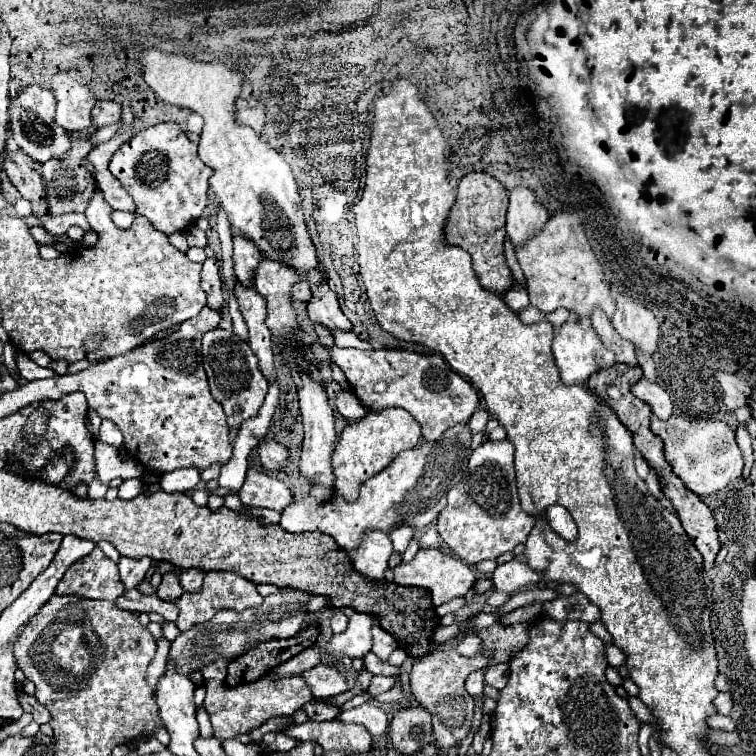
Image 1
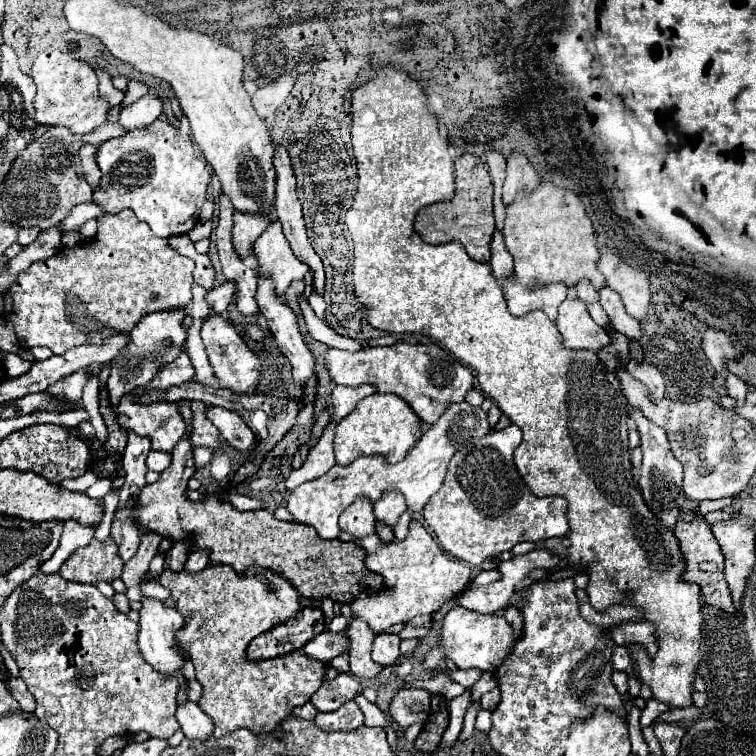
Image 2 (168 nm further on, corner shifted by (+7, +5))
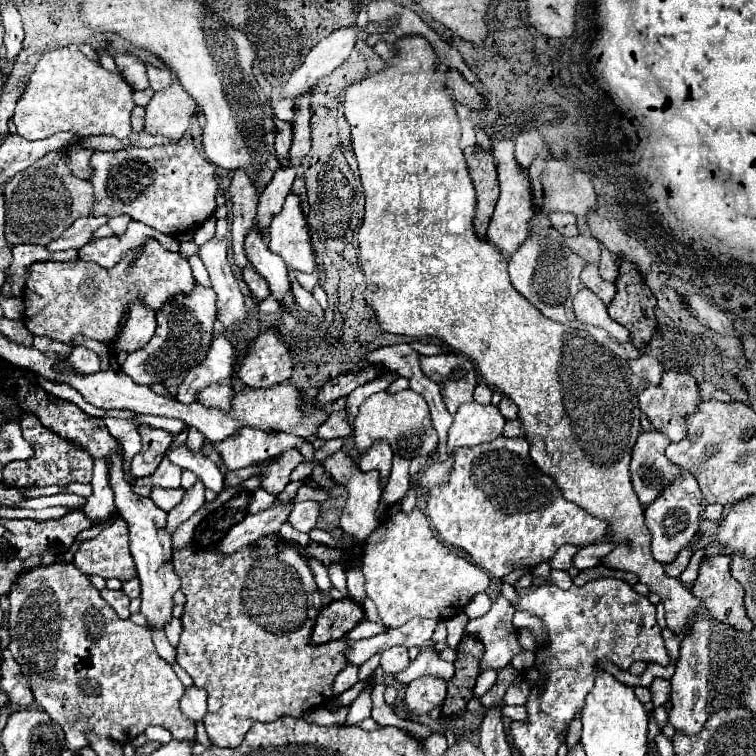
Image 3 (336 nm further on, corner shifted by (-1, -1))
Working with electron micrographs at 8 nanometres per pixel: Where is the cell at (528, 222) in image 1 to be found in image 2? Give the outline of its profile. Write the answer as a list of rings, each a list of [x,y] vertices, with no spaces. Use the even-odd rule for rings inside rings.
[[[513,151],[507,157],[507,177],[503,183],[505,207],[511,205],[511,201],[519,193],[531,193],[531,189],[535,189],[535,185],[539,185],[539,177],[537,177],[535,169],[531,167],[531,163],[527,161],[527,157],[523,153]]]

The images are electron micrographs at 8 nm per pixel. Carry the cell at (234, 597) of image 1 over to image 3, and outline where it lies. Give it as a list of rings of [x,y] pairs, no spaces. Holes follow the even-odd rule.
[[[263,535],[259,541],[255,541],[247,547],[241,547],[239,551],[235,551],[231,555],[219,555],[217,547],[207,547],[207,549],[197,549],[197,551],[189,551],[189,547],[195,547],[193,539],[185,547],[173,551],[173,567],[181,579],[181,591],[187,599],[185,611],[181,617],[183,631],[181,631],[181,641],[177,645],[177,663],[191,675],[191,679],[197,687],[203,687],[207,691],[207,715],[203,717],[203,723],[205,723],[205,729],[207,729],[211,743],[217,747],[237,747],[243,741],[249,727],[257,721],[267,723],[267,721],[275,721],[285,715],[303,717],[307,711],[325,705],[333,697],[331,685],[333,685],[335,677],[347,667],[347,657],[343,655],[343,651],[345,651],[345,647],[351,647],[351,641],[341,637],[337,641],[329,641],[329,643],[323,643],[317,647],[311,645],[311,631],[313,631],[315,619],[317,619],[319,611],[323,611],[325,603],[323,603],[323,595],[315,583],[315,577],[313,577],[307,561],[297,553],[297,549],[295,547],[279,547],[279,535]]]

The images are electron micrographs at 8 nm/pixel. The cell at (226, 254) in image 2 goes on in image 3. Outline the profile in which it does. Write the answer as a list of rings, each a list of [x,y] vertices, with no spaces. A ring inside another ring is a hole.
[[[235,171],[227,197],[231,203],[231,211],[233,211],[233,223],[231,223],[233,257],[235,257],[237,265],[243,269],[249,265],[245,251],[243,251],[243,241],[255,221],[259,191],[255,191],[255,183],[251,183],[251,179],[245,175],[245,171]]]

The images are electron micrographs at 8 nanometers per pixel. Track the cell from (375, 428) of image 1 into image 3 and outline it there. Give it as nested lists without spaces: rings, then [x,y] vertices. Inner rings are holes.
[[[411,389],[399,391],[399,393],[379,391],[371,395],[359,407],[359,413],[353,425],[353,439],[355,439],[357,451],[369,449],[377,439],[385,439],[391,445],[395,455],[403,455],[407,459],[413,459],[417,455],[429,455],[437,449],[437,433],[429,419],[429,407],[423,395]]]

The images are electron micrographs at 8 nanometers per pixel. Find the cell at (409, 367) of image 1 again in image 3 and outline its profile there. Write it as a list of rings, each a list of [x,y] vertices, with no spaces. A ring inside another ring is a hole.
[[[431,355],[421,357],[423,373],[441,387],[441,397],[451,415],[459,405],[473,401],[477,375],[473,363],[463,355]]]

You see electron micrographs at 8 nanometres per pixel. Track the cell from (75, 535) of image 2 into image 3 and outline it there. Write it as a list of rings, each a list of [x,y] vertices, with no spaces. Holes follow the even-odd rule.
[[[107,459],[93,461],[91,485],[93,485],[93,493],[87,497],[83,513],[95,523],[103,523],[115,511],[113,489],[109,485],[109,461]]]

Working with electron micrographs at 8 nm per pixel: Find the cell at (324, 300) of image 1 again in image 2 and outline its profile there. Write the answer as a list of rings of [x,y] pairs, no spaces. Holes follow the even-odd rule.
[[[279,147],[275,151],[275,169],[277,169],[277,201],[275,201],[275,209],[277,209],[277,217],[283,225],[283,233],[295,253],[295,257],[299,261],[303,261],[305,265],[309,265],[309,271],[313,273],[313,293],[317,295],[323,295],[323,289],[325,289],[325,271],[323,271],[323,263],[319,259],[319,255],[315,253],[315,249],[311,247],[309,239],[307,239],[307,233],[305,233],[305,221],[303,221],[303,213],[301,213],[301,205],[297,201],[297,195],[295,195],[295,175],[293,175],[293,169],[291,169],[291,161],[287,157],[287,151],[283,147]]]

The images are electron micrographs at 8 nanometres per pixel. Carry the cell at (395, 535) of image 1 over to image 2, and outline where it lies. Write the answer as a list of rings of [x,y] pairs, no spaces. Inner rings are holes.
[[[395,491],[385,493],[373,507],[375,507],[377,521],[383,523],[383,525],[389,525],[389,527],[395,527],[397,521],[399,521],[399,517],[407,511],[403,495],[395,493]]]

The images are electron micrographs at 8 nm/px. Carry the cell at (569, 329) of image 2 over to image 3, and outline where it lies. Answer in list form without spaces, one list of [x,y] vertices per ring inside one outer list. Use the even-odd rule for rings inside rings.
[[[581,287],[581,291],[573,299],[573,307],[575,307],[575,315],[581,323],[589,323],[589,325],[605,329],[619,343],[629,341],[629,331],[609,317],[607,305],[595,293],[591,293],[587,287]]]

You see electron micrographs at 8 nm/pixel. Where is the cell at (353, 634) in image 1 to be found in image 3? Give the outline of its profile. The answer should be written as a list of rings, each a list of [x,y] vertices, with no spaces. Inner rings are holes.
[[[417,507],[411,513],[399,511],[393,517],[381,519],[379,527],[363,543],[361,561],[365,573],[365,593],[375,603],[377,613],[387,627],[405,625],[413,617],[429,619],[453,617],[455,613],[463,611],[463,607],[471,601],[473,595],[483,593],[489,587],[489,575],[469,559],[461,557],[455,549],[439,541],[431,529],[431,523]]]

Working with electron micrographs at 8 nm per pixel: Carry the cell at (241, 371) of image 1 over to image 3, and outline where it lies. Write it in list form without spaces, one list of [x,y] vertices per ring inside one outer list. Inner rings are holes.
[[[213,237],[199,247],[199,257],[203,259],[211,277],[211,287],[217,293],[217,319],[227,327],[227,331],[233,331],[235,325],[245,319],[247,305],[227,259],[227,239]]]

